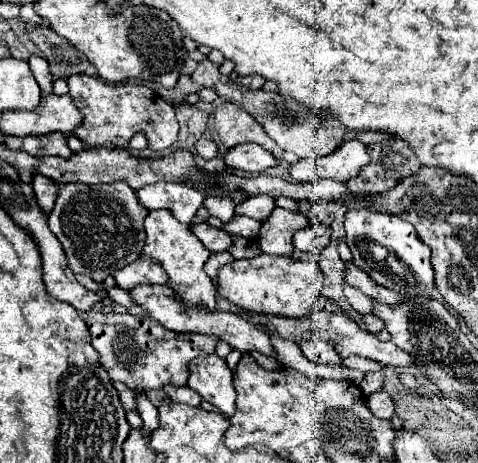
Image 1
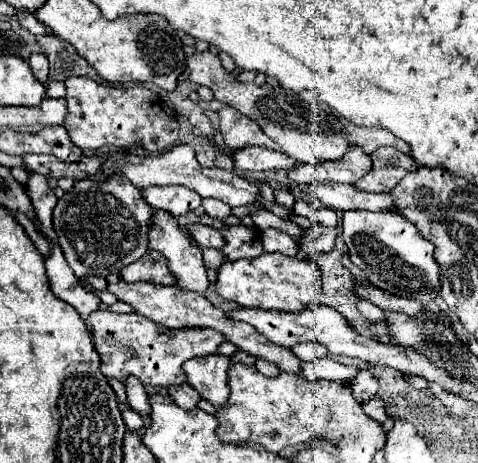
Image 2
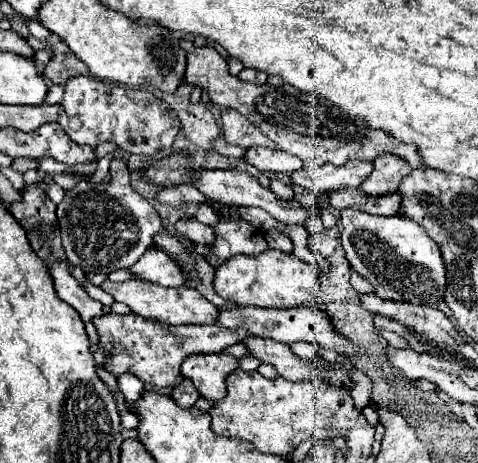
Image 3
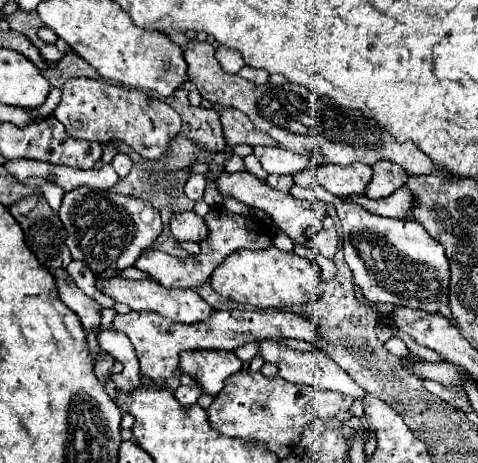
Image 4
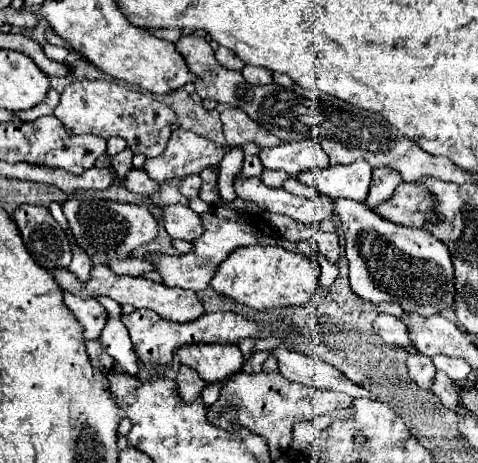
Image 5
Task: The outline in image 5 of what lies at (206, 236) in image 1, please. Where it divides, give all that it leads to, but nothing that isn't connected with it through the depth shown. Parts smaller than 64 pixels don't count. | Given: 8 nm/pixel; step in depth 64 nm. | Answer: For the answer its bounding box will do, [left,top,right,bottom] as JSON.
[162,204,204,242]

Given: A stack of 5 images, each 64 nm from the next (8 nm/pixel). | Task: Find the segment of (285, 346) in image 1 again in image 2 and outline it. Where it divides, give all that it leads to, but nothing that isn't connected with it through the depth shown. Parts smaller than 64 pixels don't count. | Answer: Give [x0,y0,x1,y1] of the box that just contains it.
[300,358,358,382]

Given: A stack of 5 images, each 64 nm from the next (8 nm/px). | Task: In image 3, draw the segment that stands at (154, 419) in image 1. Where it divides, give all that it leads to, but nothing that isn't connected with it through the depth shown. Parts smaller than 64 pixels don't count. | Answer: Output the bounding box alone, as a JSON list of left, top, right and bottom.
[118,374,144,404]

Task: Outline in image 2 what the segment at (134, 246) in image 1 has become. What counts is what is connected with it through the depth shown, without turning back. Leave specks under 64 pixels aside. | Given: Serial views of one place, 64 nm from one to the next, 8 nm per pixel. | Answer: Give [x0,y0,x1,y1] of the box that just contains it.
[52,176,152,278]

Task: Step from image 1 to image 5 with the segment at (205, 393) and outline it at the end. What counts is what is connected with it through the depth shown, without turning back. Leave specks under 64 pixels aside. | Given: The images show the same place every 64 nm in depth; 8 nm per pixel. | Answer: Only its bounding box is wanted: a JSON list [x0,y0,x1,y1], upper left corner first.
[178,344,244,384]

